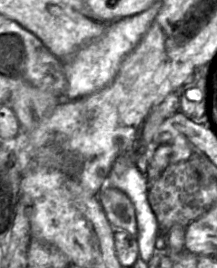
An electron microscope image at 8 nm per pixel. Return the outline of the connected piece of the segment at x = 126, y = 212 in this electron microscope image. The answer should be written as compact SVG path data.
M106 185L97 198L113 228L124 230L136 237L137 220L129 197L118 188Z

